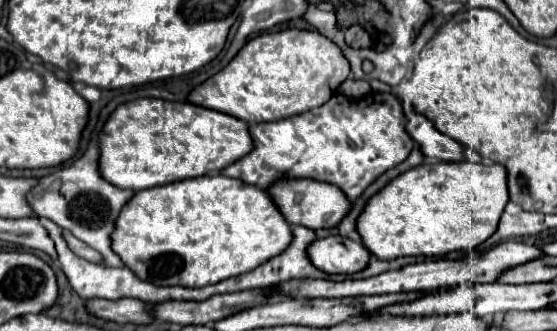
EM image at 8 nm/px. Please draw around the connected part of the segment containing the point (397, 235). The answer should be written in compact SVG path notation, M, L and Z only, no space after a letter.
M421 163L375 193L357 217L357 233L377 259L405 255L439 257L451 251L475 249L489 239L509 201L503 165L485 163Z

